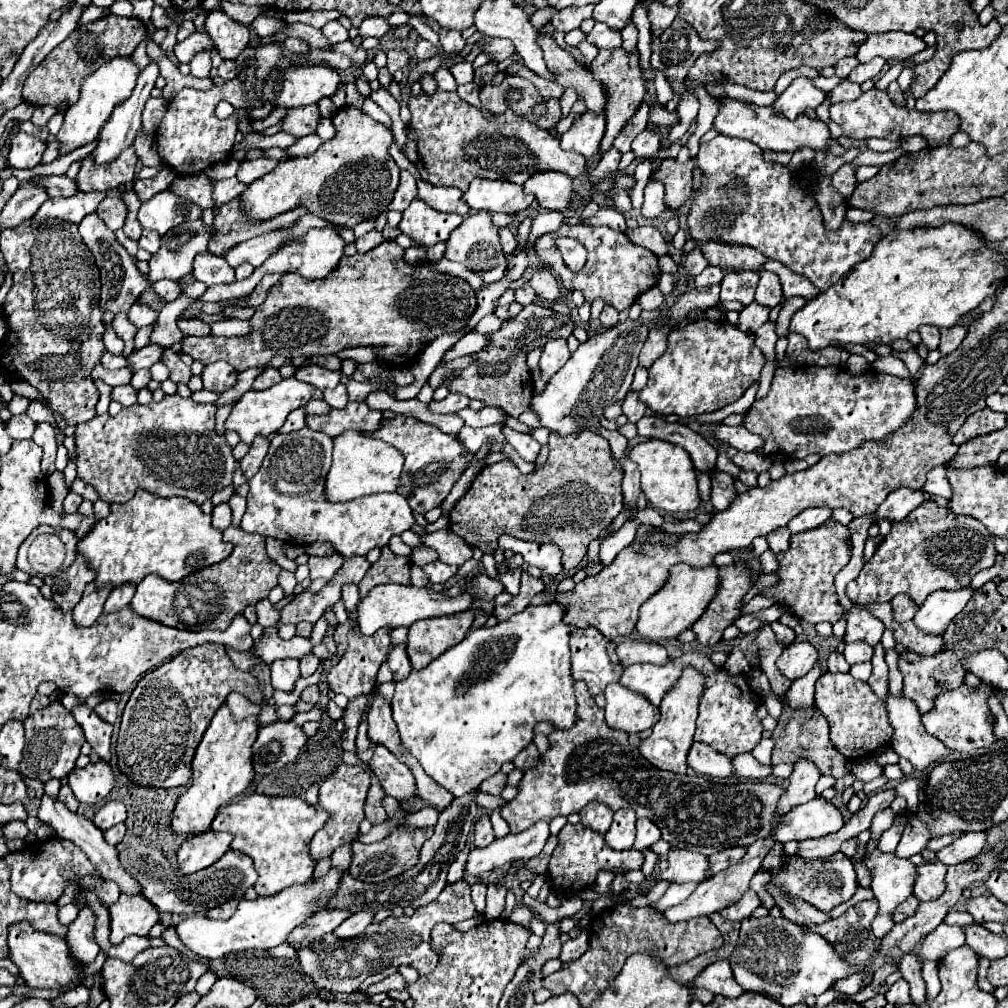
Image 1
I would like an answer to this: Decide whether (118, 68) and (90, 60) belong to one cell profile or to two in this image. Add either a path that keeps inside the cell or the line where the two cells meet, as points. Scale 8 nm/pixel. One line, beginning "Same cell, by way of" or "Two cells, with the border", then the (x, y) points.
Two cells, with the border (69, 107), (79, 100), (84, 78), (94, 73), (106, 62), (110, 62), (111, 59), (117, 57), (131, 58)

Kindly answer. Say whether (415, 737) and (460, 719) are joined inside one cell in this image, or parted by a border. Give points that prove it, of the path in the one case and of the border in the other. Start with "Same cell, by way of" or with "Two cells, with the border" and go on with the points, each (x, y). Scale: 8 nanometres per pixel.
Same cell, by way of (433, 723)

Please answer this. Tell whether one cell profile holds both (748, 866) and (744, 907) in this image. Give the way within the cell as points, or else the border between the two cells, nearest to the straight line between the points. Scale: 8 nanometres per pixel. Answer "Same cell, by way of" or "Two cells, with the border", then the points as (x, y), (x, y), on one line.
Two cells, with the border (720, 913), (720, 910), (738, 902), (750, 889)

